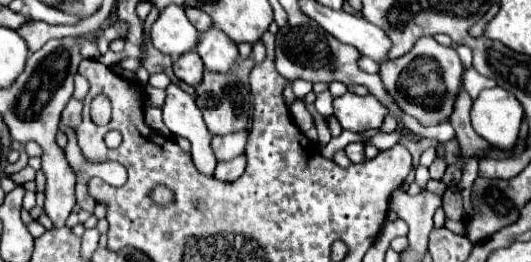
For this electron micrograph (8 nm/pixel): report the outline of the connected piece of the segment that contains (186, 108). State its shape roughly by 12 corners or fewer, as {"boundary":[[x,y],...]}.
{"boundary":[[177,85],[165,89],[163,121],[193,143],[191,157],[203,175],[217,159],[211,133],[195,99]]}

